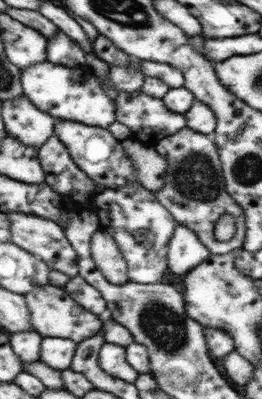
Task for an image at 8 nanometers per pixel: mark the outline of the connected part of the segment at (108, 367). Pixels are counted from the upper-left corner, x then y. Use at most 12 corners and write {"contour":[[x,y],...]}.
{"contour":[[105,342],[98,364],[107,375],[134,383],[139,374],[126,347]]}

